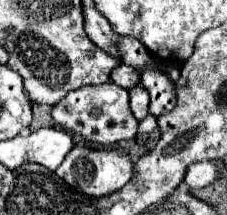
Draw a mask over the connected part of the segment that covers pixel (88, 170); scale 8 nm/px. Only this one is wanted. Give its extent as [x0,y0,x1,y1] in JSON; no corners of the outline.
[56,145,134,197]

